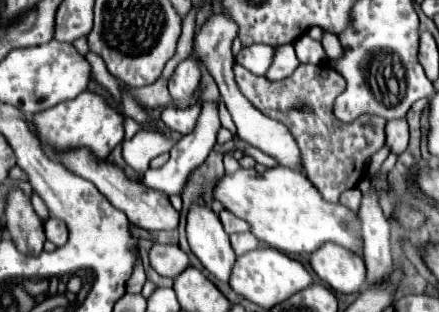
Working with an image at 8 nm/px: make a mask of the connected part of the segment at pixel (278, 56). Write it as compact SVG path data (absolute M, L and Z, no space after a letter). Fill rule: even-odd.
M287 43L287 45L275 47L273 63L271 63L269 71L265 73L265 77L273 79L273 81L281 81L281 79L289 77L297 67L299 67L299 59L293 51L293 43Z

